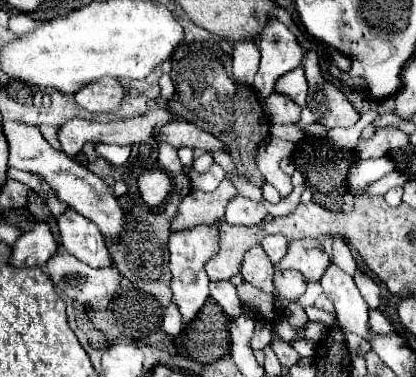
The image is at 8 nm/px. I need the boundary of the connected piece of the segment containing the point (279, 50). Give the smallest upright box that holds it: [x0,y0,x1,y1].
[255,20,303,98]

